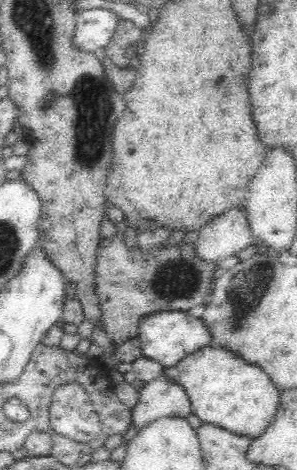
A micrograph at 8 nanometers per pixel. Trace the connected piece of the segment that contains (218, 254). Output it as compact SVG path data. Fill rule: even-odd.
M232 206L213 215L198 228L197 252L203 259L223 261L255 243L257 238L243 206Z

